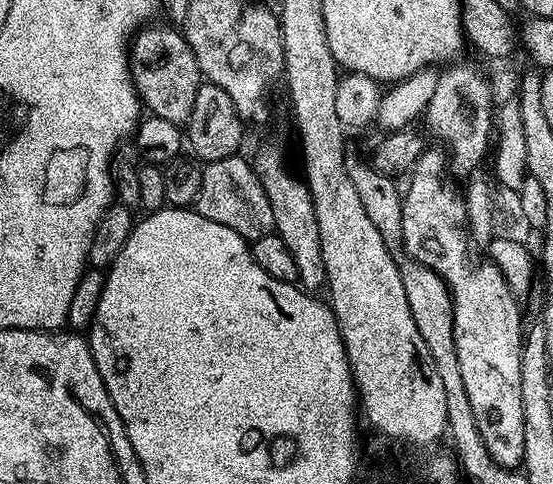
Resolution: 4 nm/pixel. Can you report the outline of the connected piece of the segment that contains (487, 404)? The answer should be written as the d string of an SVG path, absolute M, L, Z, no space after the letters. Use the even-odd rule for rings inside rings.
M441 149L438 150L423 150L408 175L410 187L407 190L405 188L402 199L403 247L410 258L432 268L432 272L446 281L454 301L456 360L460 360L460 376L464 380L464 392L468 392L468 404L472 404L472 416L476 416L480 440L494 465L518 468L522 466L524 456L524 409L521 403L520 376L524 321L522 310L518 307L520 298L509 287L508 280L494 262L477 262L470 255L472 243L470 231L466 228L466 200L459 191L458 194L454 191L455 183L448 177L447 155Z

